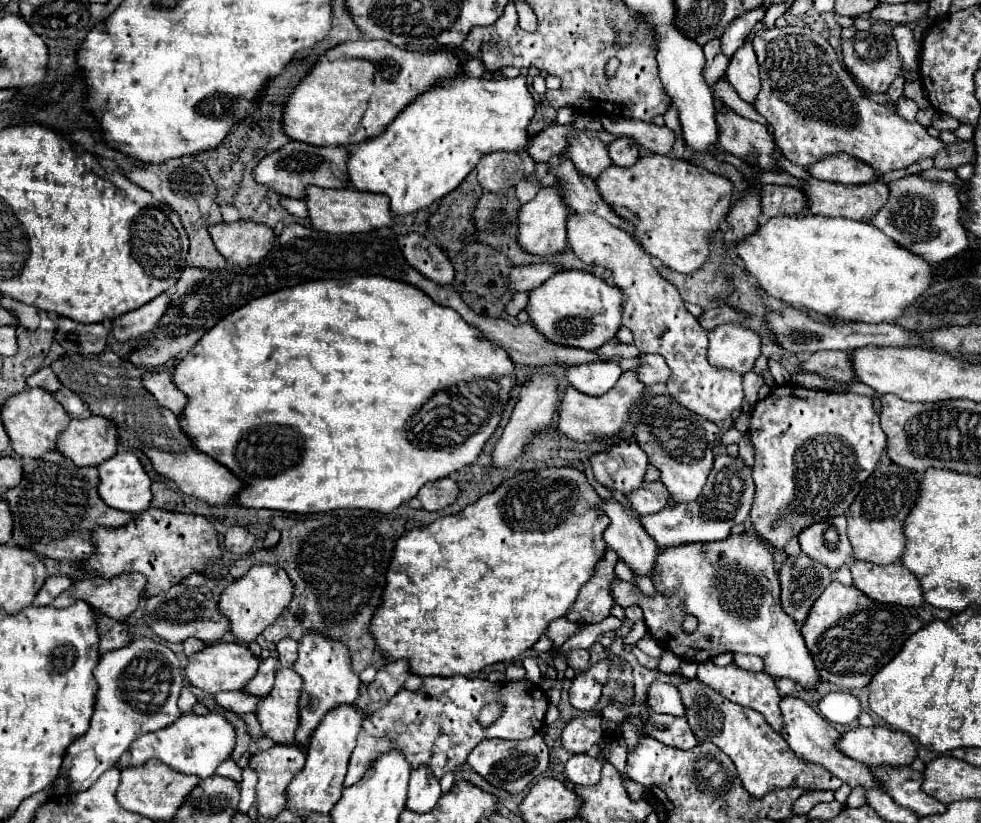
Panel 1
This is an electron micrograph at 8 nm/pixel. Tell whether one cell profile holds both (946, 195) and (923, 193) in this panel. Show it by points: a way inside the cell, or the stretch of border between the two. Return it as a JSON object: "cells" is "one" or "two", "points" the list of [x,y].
{"cells":"one","points":[[935,191]]}

